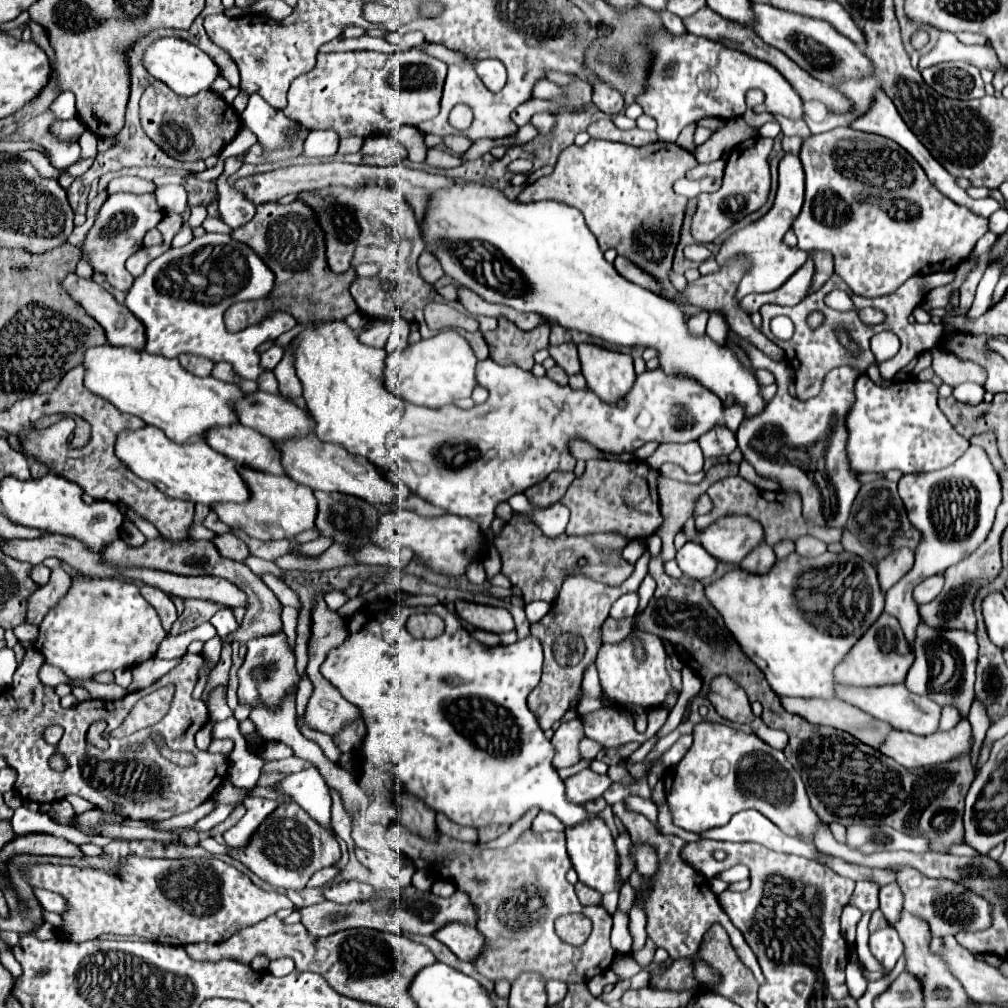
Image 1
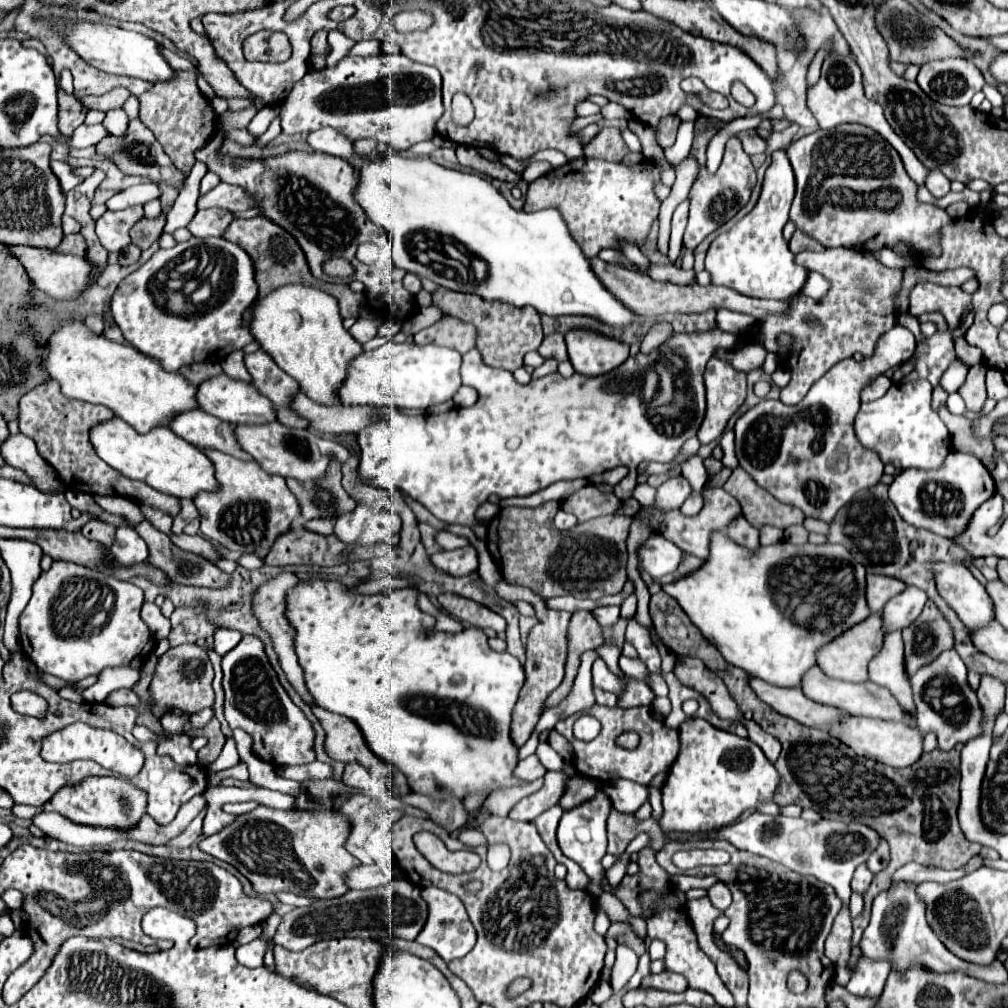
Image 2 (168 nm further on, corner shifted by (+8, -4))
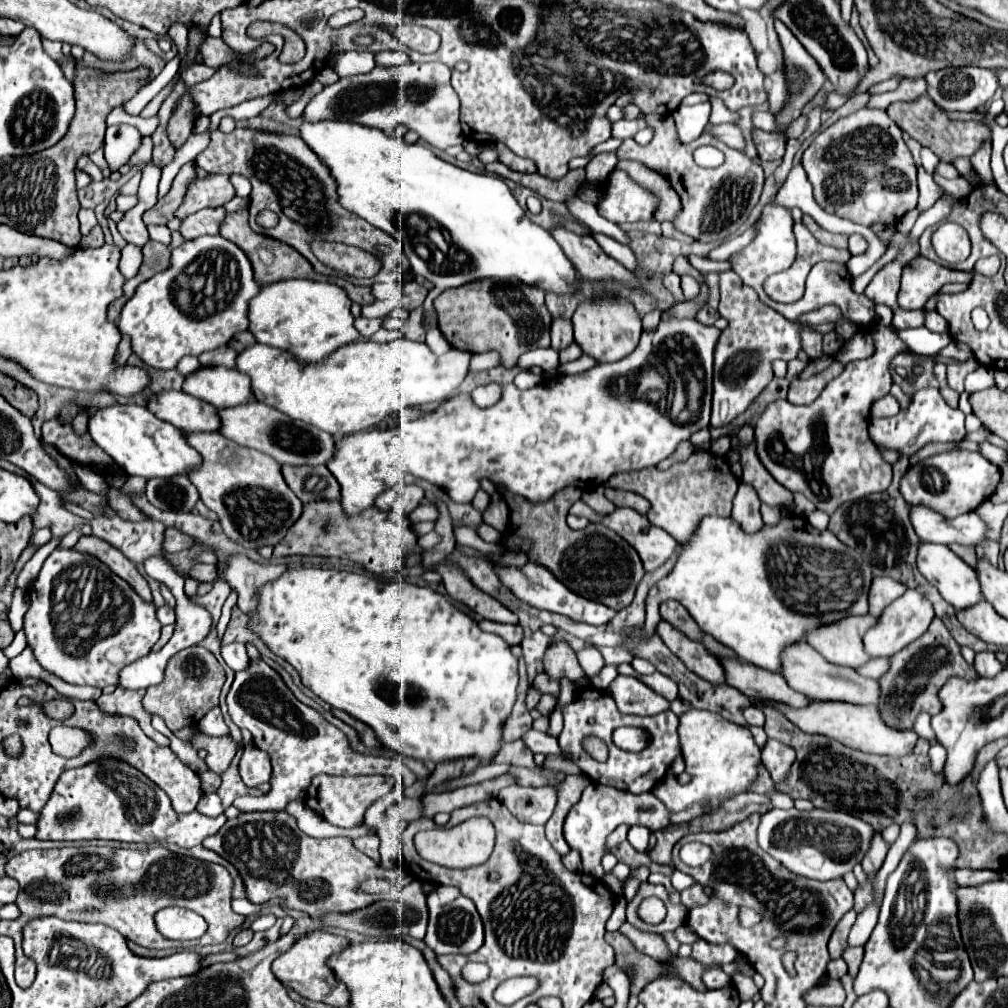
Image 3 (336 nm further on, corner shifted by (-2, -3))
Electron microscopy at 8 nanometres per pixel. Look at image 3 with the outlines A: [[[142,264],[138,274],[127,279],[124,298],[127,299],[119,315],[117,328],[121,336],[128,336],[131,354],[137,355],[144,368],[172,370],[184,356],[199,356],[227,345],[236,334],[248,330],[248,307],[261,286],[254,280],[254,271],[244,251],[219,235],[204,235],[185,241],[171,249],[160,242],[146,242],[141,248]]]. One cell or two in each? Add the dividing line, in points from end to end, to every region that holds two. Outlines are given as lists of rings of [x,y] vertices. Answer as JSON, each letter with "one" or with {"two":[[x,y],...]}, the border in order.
{"A":{"two":[[171,249],[167,267],[144,280],[128,300]]}}

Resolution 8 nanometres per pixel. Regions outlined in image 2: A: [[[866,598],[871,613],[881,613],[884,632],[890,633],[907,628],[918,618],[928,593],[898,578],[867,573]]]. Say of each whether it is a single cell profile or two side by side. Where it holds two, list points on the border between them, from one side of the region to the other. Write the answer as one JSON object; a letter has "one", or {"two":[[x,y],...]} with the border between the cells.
{"A":{"two":[[907,585],[883,606],[882,613]]}}

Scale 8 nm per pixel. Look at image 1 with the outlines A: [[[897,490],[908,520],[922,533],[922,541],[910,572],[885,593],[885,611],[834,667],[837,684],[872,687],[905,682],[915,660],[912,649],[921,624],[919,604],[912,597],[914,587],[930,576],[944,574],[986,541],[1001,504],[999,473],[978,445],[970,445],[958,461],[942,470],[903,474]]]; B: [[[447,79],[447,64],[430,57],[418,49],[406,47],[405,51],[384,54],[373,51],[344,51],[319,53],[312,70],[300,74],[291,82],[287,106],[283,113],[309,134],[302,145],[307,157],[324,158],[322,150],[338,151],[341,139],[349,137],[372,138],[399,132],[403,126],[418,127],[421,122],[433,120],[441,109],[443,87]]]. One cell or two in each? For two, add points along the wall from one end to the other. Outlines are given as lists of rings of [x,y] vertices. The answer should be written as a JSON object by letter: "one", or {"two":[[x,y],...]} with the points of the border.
{"A":{"two":[[884,611],[897,619],[911,650]]},"B":{"two":[[310,131],[330,128],[340,139]]}}

